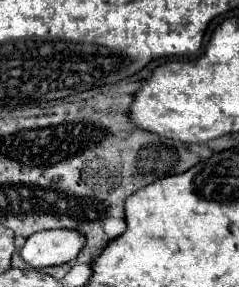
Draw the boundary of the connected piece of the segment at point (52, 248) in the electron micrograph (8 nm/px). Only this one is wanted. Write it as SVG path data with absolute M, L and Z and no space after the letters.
M73 229L39 231L23 243L21 257L27 265L35 269L65 265L83 251L85 243L87 239L85 235L81 235L81 231L73 231Z

